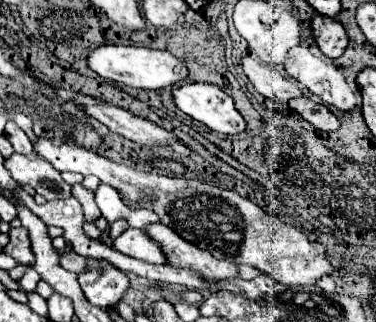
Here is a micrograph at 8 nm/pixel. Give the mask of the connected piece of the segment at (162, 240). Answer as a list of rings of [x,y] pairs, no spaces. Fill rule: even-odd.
[[[150,223],[144,227],[146,235],[154,239],[166,257],[166,263],[176,269],[192,269],[204,281],[230,281],[238,277],[238,267],[230,261],[220,261],[208,251],[184,241],[176,231],[162,223]]]

